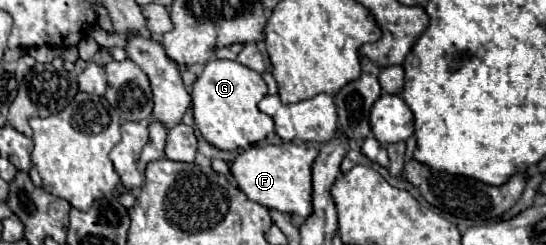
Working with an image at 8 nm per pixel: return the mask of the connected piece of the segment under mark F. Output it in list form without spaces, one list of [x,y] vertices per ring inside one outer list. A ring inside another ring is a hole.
[[[283,142],[279,146],[275,144],[257,143],[255,146],[249,146],[247,150],[243,150],[241,154],[237,154],[231,162],[231,176],[235,178],[237,182],[237,188],[253,202],[265,206],[265,208],[275,208],[279,212],[287,212],[287,214],[293,214],[293,216],[299,216],[299,218],[307,218],[311,212],[313,212],[313,206],[311,206],[311,164],[313,160],[317,158],[317,150],[309,150],[305,146],[299,146],[299,144],[293,144],[291,142]]]

